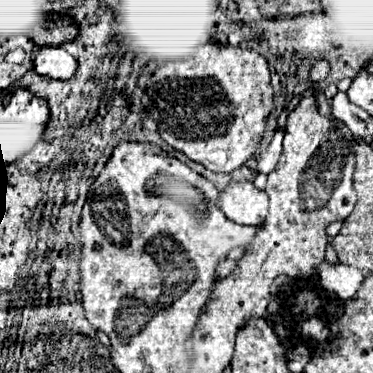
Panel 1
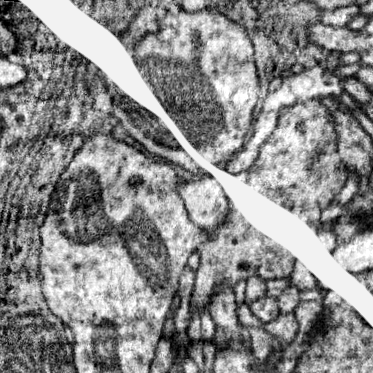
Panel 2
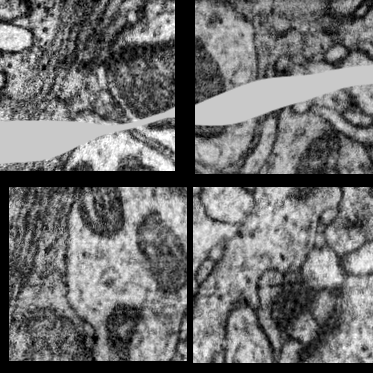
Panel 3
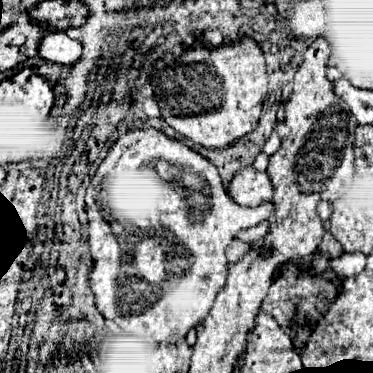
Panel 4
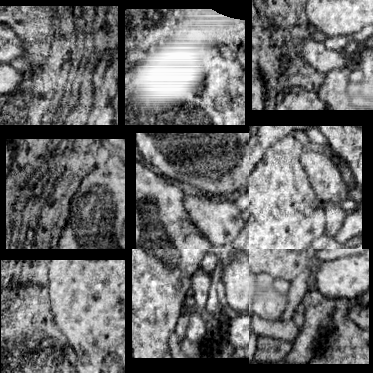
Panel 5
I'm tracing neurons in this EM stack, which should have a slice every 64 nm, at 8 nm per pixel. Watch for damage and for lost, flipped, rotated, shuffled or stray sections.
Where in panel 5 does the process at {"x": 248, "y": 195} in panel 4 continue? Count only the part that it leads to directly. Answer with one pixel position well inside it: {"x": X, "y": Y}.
{"x": 220, "y": 222}

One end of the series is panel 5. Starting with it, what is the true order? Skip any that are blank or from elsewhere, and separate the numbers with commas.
5, 2, 3, 1, 4

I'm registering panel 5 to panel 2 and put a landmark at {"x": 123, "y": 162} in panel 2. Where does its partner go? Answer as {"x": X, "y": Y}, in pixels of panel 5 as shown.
{"x": 142, "y": 184}

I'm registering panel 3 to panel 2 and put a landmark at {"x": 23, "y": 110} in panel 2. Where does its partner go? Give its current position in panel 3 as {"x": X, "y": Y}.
{"x": 19, "y": 71}

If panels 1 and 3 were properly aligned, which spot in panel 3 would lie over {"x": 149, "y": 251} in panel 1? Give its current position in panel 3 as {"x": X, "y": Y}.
{"x": 141, "y": 249}

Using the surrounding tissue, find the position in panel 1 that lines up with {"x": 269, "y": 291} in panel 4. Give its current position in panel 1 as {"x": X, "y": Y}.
{"x": 267, "y": 308}

